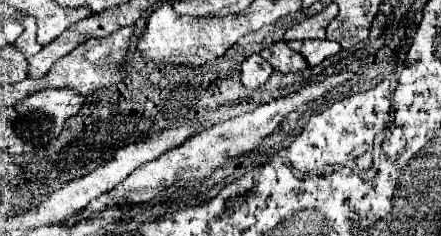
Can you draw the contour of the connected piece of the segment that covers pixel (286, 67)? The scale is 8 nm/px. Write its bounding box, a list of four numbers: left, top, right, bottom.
[261,40,307,74]

